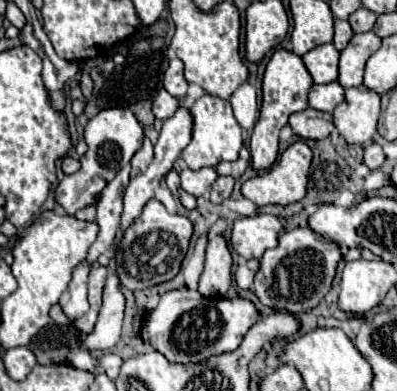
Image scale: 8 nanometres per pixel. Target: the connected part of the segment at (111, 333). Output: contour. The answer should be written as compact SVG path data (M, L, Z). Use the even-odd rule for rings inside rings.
M110 261L110 277L104 287L104 301L102 301L96 327L84 341L88 349L108 351L120 339L120 327L122 327L122 317L124 317L124 295L120 291L120 281L116 281L114 265L116 263Z

